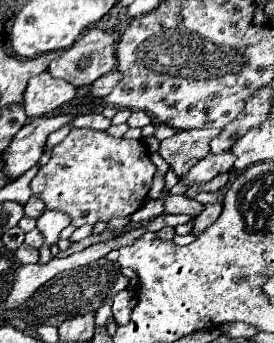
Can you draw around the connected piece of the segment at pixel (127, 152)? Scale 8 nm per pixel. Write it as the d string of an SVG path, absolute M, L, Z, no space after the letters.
M71 128L67 138L53 146L51 160L39 168L31 190L49 210L69 214L71 224L79 228L135 214L145 204L153 174L155 164L141 140L113 138L107 132L91 128Z

